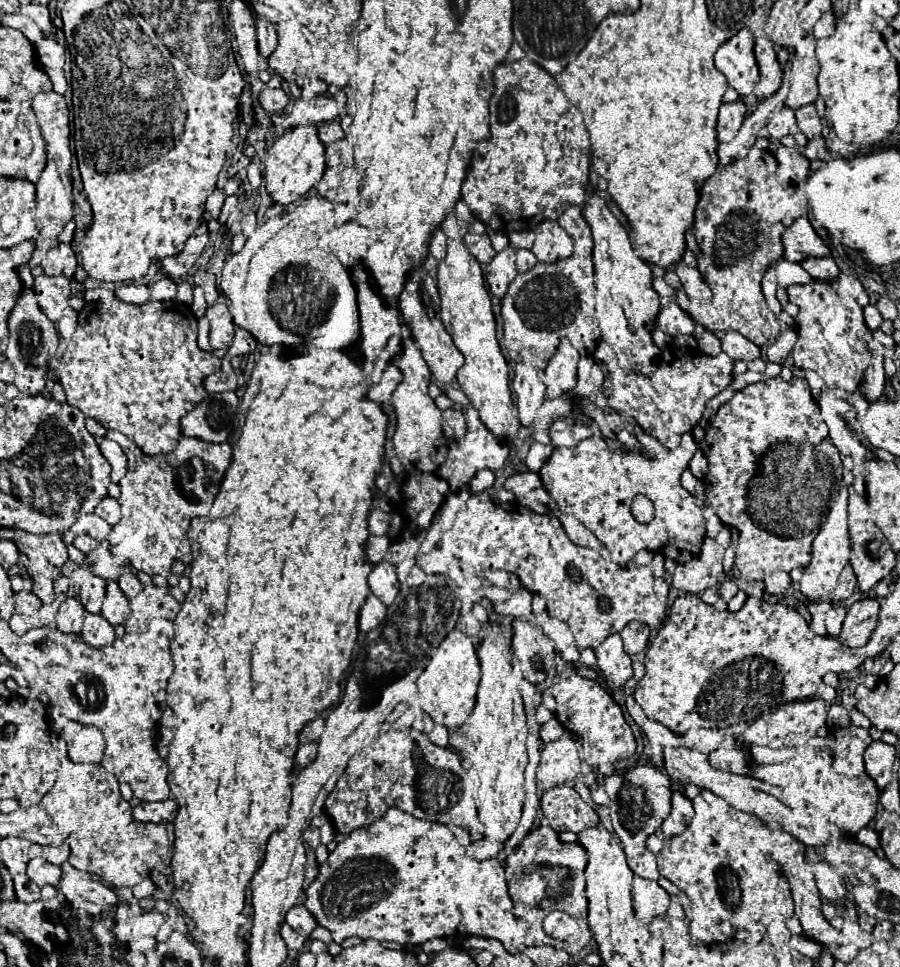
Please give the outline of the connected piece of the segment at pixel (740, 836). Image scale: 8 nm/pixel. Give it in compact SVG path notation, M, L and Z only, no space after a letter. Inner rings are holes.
M700 791L694 797L694 817L686 825L680 835L662 839L662 849L656 853L660 875L670 879L682 893L688 895L694 913L692 919L706 919L712 923L728 921L734 929L742 929L748 923L758 921L764 915L780 915L784 919L794 915L794 901L790 897L790 889L780 869L786 863L800 863L804 857L804 845L792 835L770 829L766 823L756 819L754 815L736 811L724 799L714 795L712 791Z

